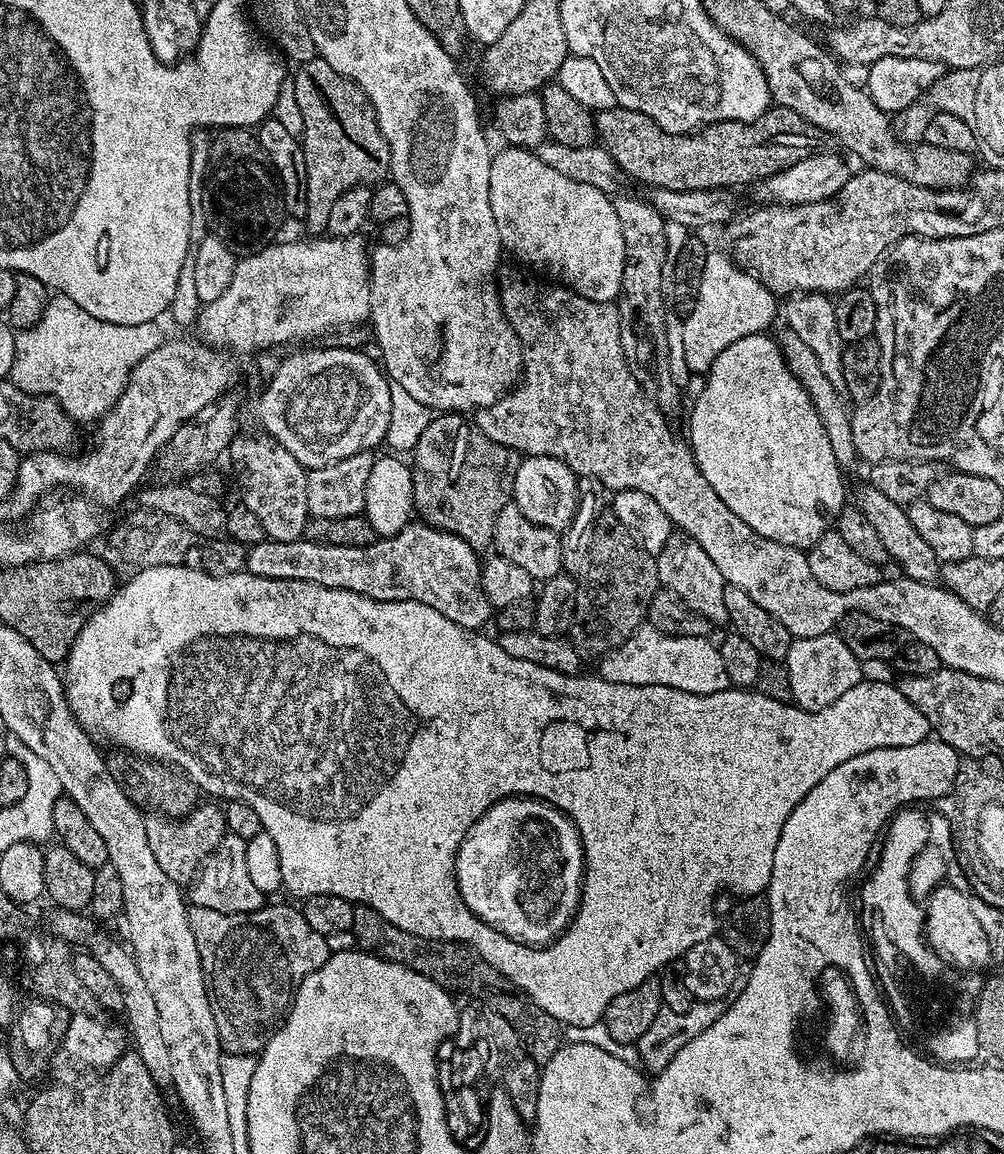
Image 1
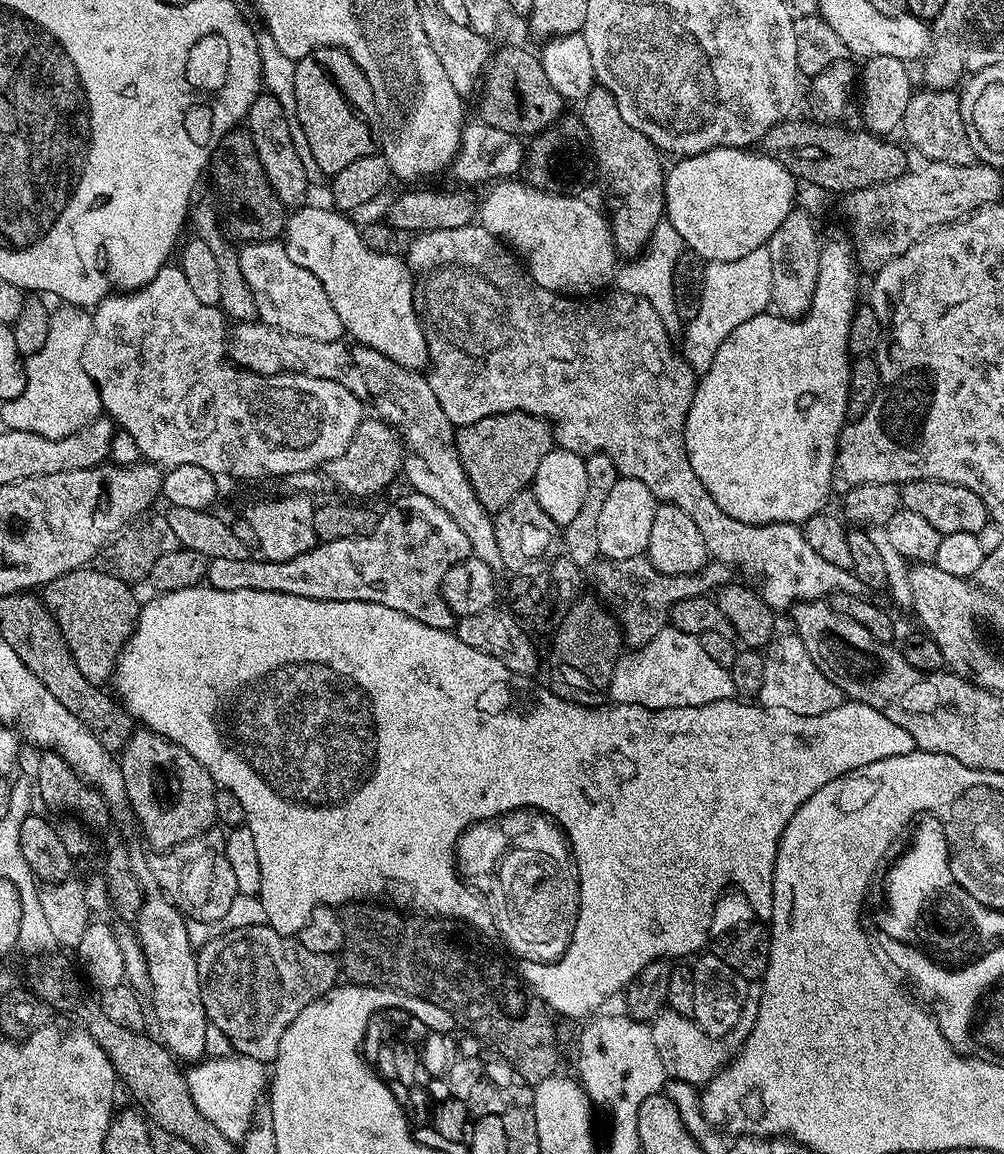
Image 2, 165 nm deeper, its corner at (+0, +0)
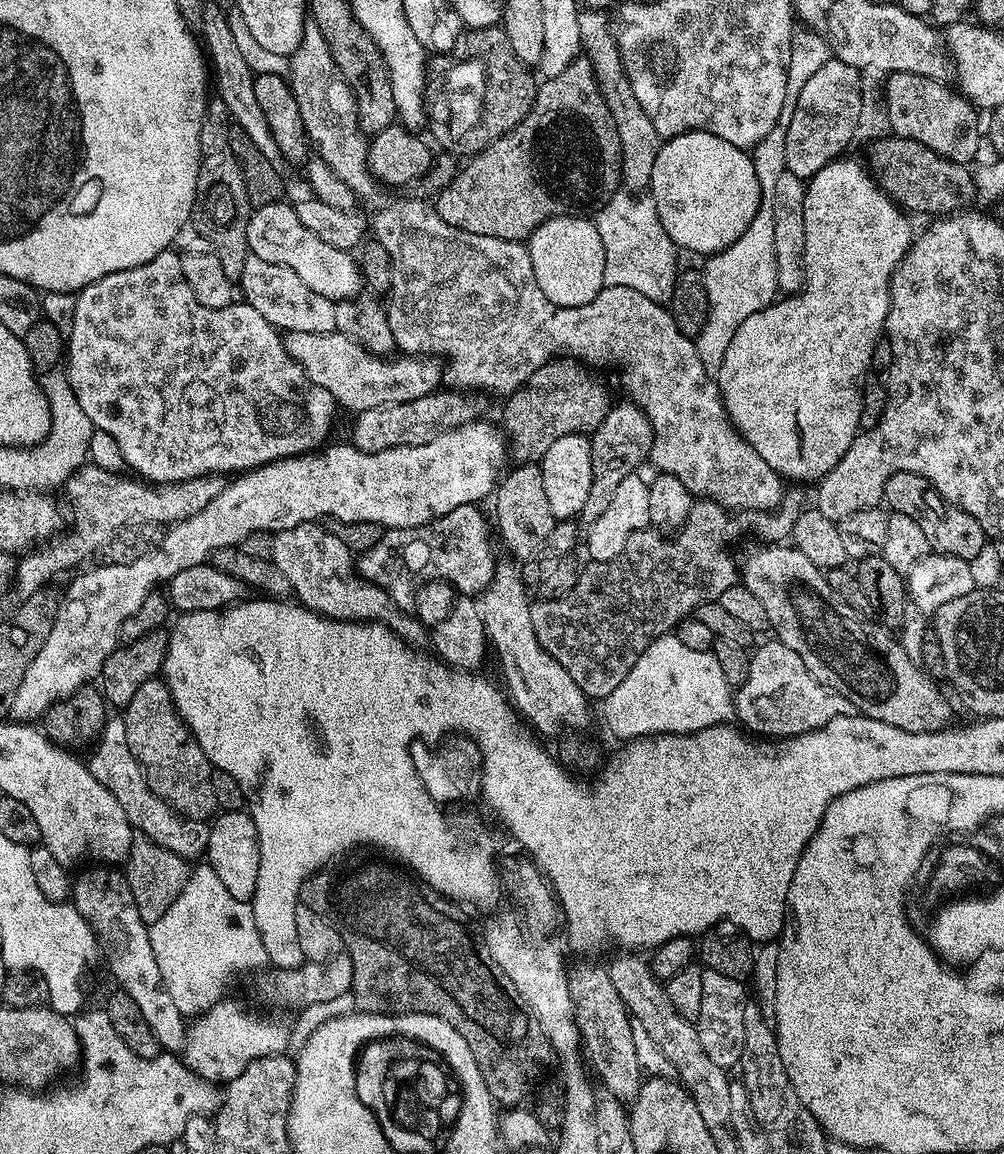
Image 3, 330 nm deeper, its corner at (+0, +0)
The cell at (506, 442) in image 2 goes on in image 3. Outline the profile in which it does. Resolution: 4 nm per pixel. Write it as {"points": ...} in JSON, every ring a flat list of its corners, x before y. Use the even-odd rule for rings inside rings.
{"points":[[557,358,549,360,546,366,534,370,534,374,520,389,503,401,504,424,507,443,510,445,510,456,516,462,538,462,558,442,558,438,566,438,570,434,579,436,591,434,598,426,602,426,602,418,606,418,614,400,608,397,608,388,600,380,588,377,589,369,575,358]]}

